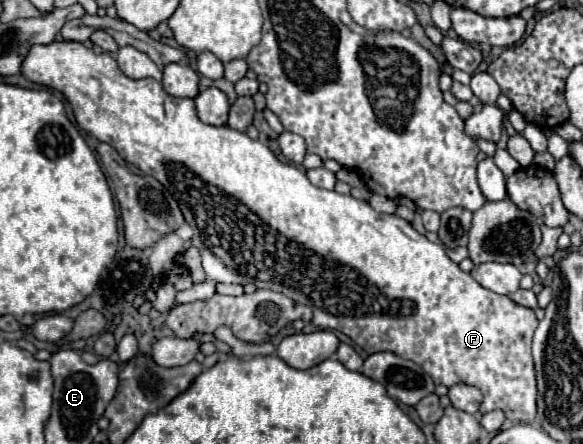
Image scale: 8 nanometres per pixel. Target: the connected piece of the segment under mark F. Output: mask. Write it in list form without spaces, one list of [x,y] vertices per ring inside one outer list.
[[[53,41],[47,45],[33,45],[29,49],[29,53],[25,55],[23,63],[21,63],[21,73],[23,77],[27,77],[33,83],[57,89],[65,95],[65,99],[71,103],[73,113],[75,113],[75,121],[77,125],[87,131],[89,135],[97,137],[103,143],[109,143],[111,147],[115,147],[115,151],[127,161],[133,163],[135,167],[139,167],[143,173],[155,177],[157,181],[161,181],[171,193],[173,197],[177,197],[181,211],[185,213],[187,223],[193,229],[193,245],[199,249],[201,253],[201,261],[203,261],[203,269],[207,279],[215,281],[215,283],[237,283],[237,285],[245,285],[245,283],[253,283],[259,289],[271,289],[277,293],[283,293],[285,297],[297,301],[297,303],[305,303],[307,307],[311,307],[313,311],[313,325],[317,325],[319,329],[337,329],[341,333],[345,333],[347,337],[351,337],[359,347],[363,347],[367,353],[377,353],[377,351],[391,351],[397,353],[399,357],[405,357],[409,361],[415,361],[417,365],[421,365],[425,369],[425,373],[431,375],[435,385],[457,385],[457,383],[467,383],[467,385],[475,385],[483,391],[485,395],[485,411],[493,411],[493,409],[501,409],[505,413],[505,417],[513,423],[531,423],[537,417],[537,381],[535,381],[535,367],[533,367],[533,357],[531,357],[531,339],[533,339],[533,331],[537,329],[537,317],[535,311],[523,305],[517,305],[511,297],[507,295],[499,295],[491,289],[481,287],[469,273],[461,271],[457,263],[453,263],[445,249],[439,243],[429,241],[425,235],[419,235],[411,223],[407,223],[405,219],[397,217],[397,215],[385,215],[385,213],[377,213],[375,209],[371,209],[371,205],[367,201],[355,199],[351,195],[341,195],[337,191],[327,191],[327,189],[319,189],[315,185],[309,183],[309,179],[305,177],[303,171],[299,171],[293,165],[285,165],[281,161],[277,161],[277,157],[271,153],[271,149],[259,141],[249,139],[245,133],[235,131],[231,127],[215,127],[215,125],[205,125],[195,111],[195,103],[193,99],[179,99],[173,97],[169,93],[163,91],[163,85],[155,79],[131,79],[127,77],[117,61],[109,55],[109,53],[95,53],[93,49],[85,47],[79,41]]]

